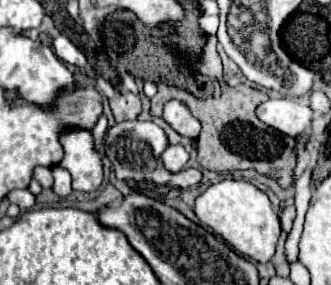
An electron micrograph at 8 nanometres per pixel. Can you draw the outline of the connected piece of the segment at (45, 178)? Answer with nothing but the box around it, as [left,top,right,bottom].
[33,167,53,189]

